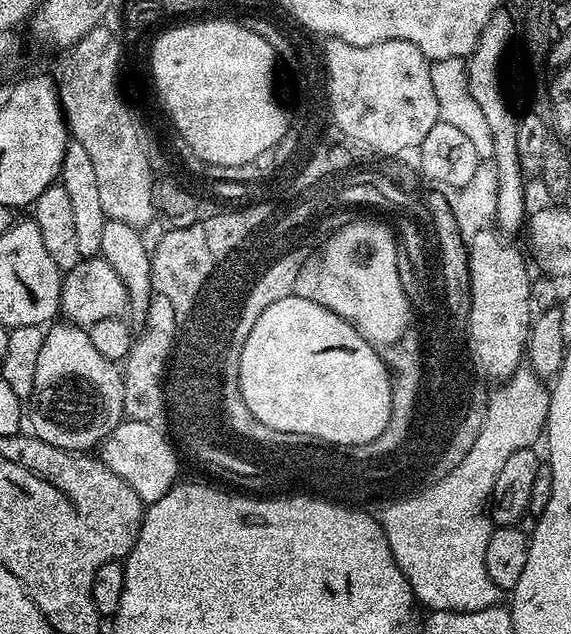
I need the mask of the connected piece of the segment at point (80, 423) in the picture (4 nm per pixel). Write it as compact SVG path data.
M71 323L59 324L53 324L44 334L42 351L38 354L38 371L34 371L34 391L30 398L32 410L29 413L27 410L26 421L32 424L31 436L37 437L42 443L50 443L50 447L58 447L68 453L87 454L95 450L125 420L124 378L117 362L98 355L94 343L90 343L87 328Z

